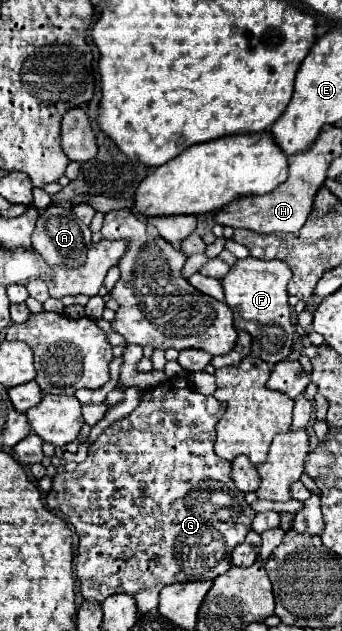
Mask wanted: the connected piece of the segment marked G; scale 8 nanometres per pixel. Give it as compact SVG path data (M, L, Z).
M168 379L160 385L156 385L156 389L150 389L152 393L144 393L144 397L140 399L140 405L122 421L112 423L88 449L88 457L84 463L80 463L76 467L74 473L58 473L52 481L52 489L46 497L48 507L52 509L60 509L68 521L74 525L78 539L80 539L80 549L78 549L78 557L76 557L76 577L80 579L80 591L82 597L86 601L98 601L102 603L108 595L114 593L128 593L138 611L140 613L148 613L150 609L158 607L158 593L162 587L172 585L172 583L186 583L186 581L212 581L218 575L226 573L230 569L230 553L232 549L244 541L244 537L248 535L254 515L256 511L246 503L244 493L236 489L234 481L232 481L232 463L224 461L220 457L216 457L214 453L214 441L216 441L216 423L220 421L220 417L224 415L226 405L216 401L214 397L206 397L200 395L198 391L194 391L184 379Z

